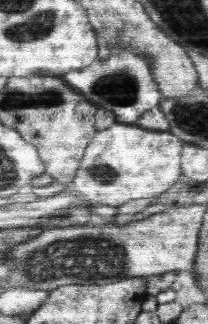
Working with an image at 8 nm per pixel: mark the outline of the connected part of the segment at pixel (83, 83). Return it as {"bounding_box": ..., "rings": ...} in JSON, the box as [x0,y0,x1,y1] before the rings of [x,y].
{"bounding_box":[61,50,164,123],"rings":[[[132,50],[111,52],[104,60],[96,58],[85,68],[66,72],[61,77],[90,103],[111,111],[120,123],[136,123],[146,111],[158,106],[164,98],[154,76],[150,74],[148,58]]]}

